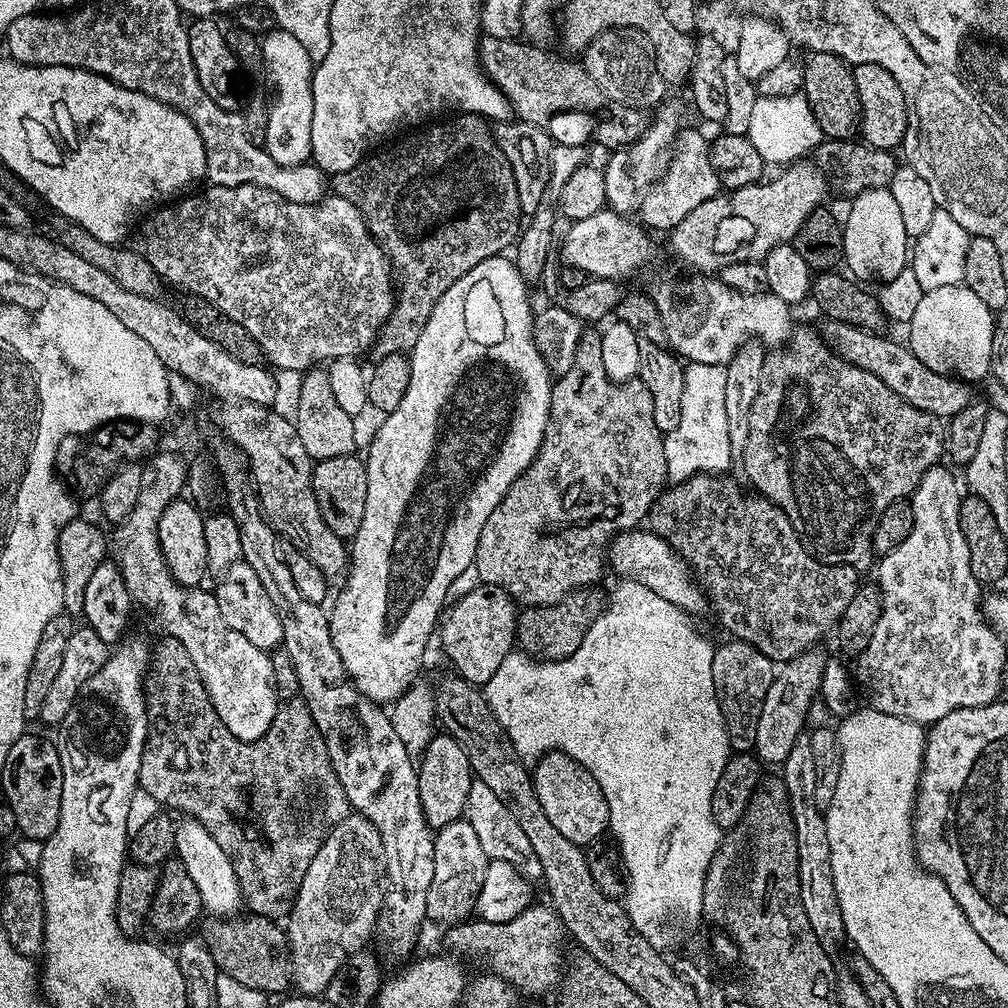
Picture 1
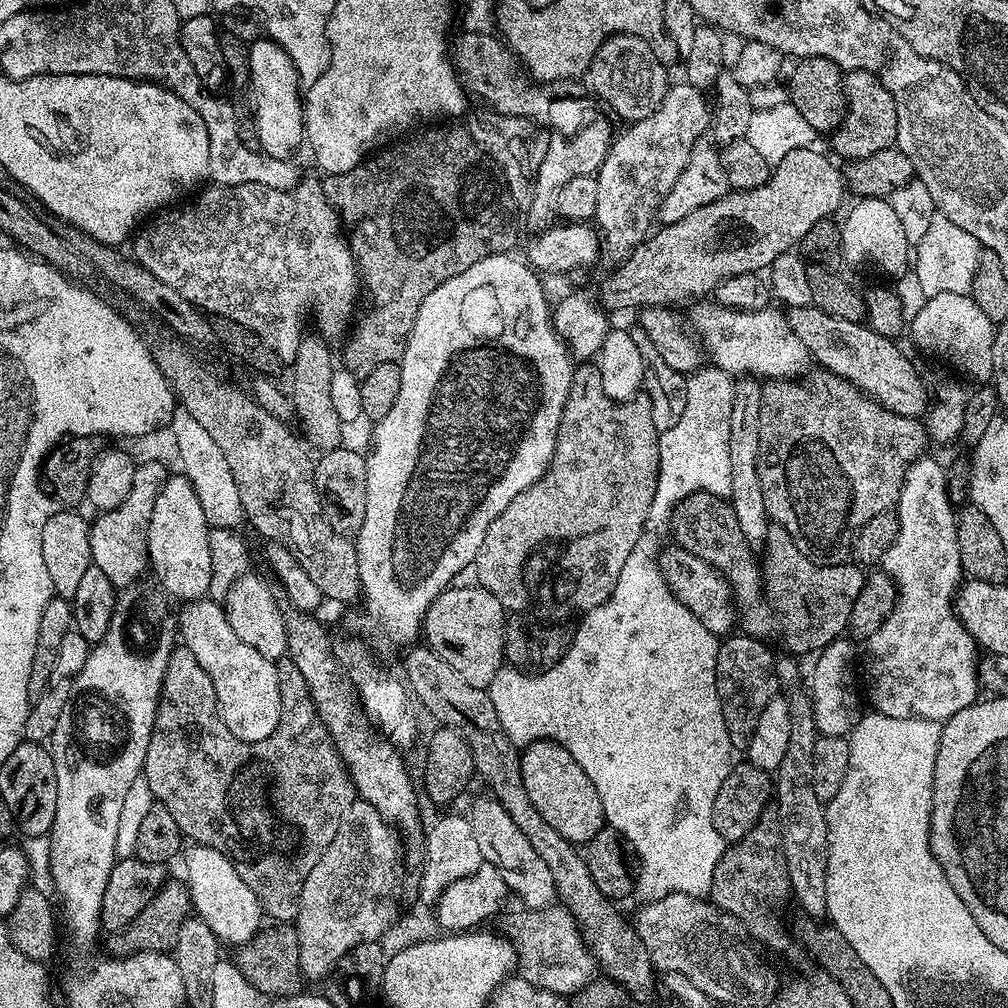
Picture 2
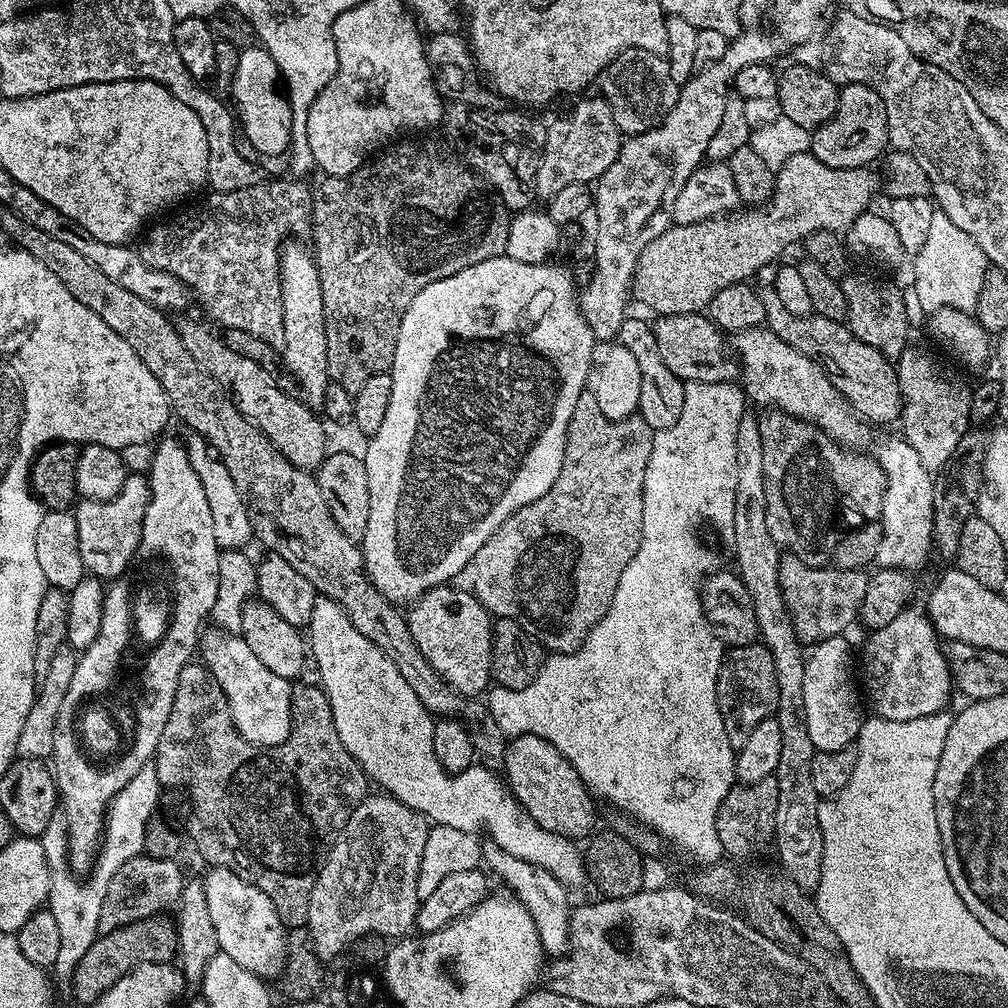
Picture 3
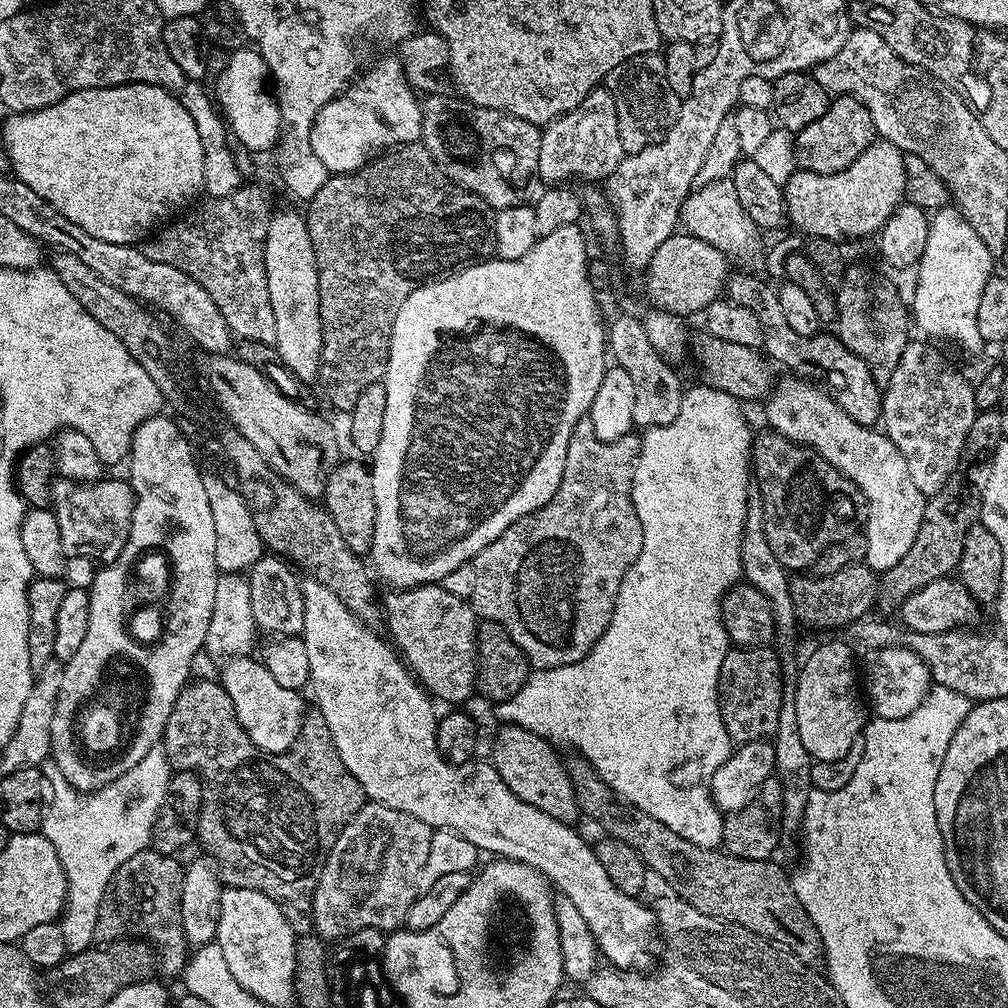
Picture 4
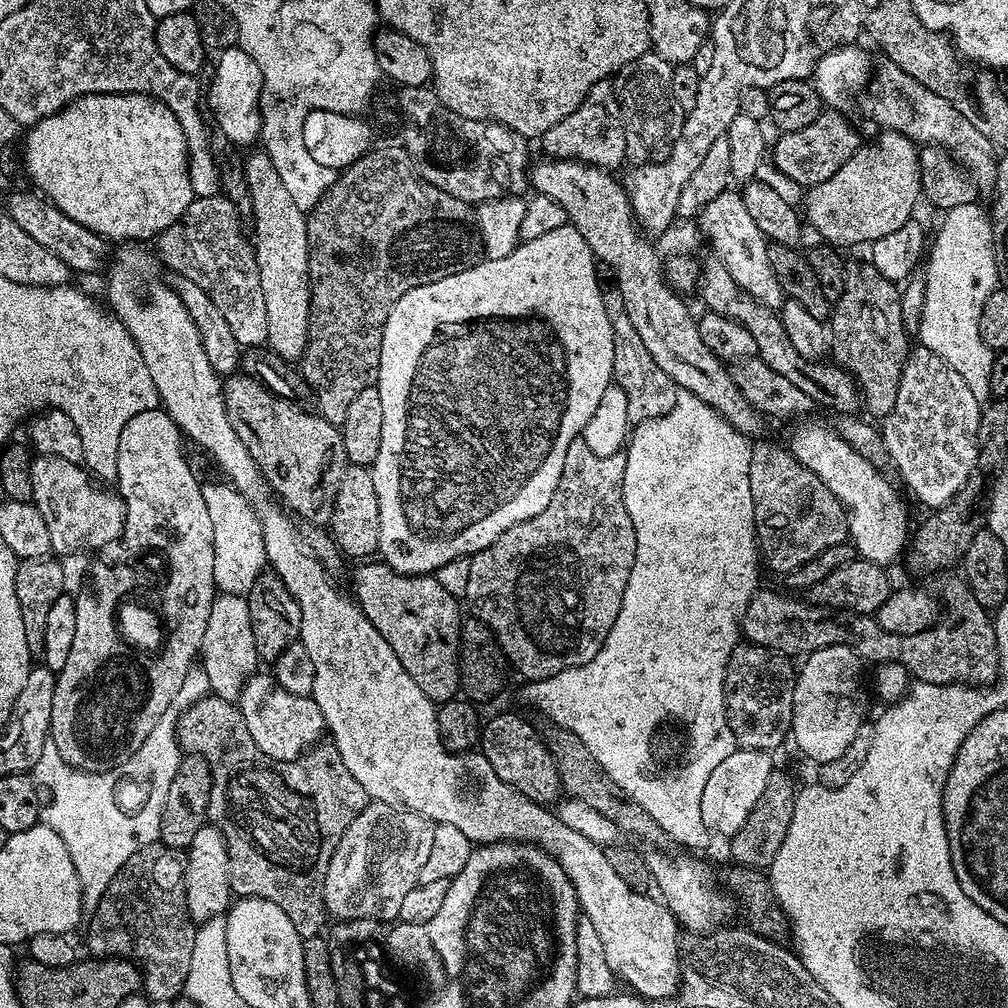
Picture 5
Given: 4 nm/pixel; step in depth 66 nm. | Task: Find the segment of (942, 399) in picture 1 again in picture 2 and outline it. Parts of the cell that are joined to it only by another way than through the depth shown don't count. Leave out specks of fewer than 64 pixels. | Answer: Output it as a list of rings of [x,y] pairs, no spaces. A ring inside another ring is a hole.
[[[811,306],[807,308],[787,309],[786,319],[790,330],[802,342],[802,346],[806,346],[809,357],[815,363],[817,360],[820,363],[819,367],[823,371],[831,372],[834,376],[840,376],[844,380],[849,380],[869,400],[876,401],[876,403],[894,414],[916,418],[927,409],[930,403],[929,389],[927,392],[920,385],[920,376],[916,373],[915,366],[908,361],[907,354],[896,345],[896,342],[889,339],[889,337],[878,334],[875,330],[869,328],[867,323],[827,316],[826,314],[822,314],[822,310]]]

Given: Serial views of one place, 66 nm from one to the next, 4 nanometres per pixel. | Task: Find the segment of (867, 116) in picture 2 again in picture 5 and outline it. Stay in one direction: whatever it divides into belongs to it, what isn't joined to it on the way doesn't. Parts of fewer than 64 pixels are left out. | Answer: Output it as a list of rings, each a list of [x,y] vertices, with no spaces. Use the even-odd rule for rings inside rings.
[[[836,110],[821,111],[820,116],[810,126],[802,126],[802,130],[780,132],[777,135],[776,149],[771,149],[770,160],[777,170],[788,180],[810,189],[818,183],[826,182],[837,174],[844,163],[851,158],[862,143],[862,137],[848,120],[843,120]]]

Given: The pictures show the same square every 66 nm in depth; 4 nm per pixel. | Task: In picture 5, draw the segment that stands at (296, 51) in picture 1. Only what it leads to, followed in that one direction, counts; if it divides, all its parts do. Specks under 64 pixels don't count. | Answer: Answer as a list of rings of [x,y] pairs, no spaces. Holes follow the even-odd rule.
[[[235,46],[221,51],[214,60],[213,82],[206,93],[206,108],[216,119],[222,135],[232,146],[252,144],[261,139],[262,77],[260,67],[246,54],[244,48]],[[217,58],[217,59],[216,59]],[[209,108],[209,109],[208,109]]]

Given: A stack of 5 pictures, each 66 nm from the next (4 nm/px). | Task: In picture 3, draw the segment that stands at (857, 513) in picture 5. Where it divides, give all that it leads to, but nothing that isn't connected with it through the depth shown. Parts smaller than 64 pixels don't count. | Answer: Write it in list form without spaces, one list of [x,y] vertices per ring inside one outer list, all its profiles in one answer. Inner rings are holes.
[[[759,326],[750,329],[746,329],[744,331],[735,333],[734,340],[736,340],[736,348],[734,344],[734,352],[738,357],[738,372],[742,377],[744,376],[744,381],[742,381],[742,387],[744,389],[744,395],[747,397],[749,401],[752,400],[756,404],[772,404],[773,409],[779,410],[784,413],[786,416],[794,416],[798,420],[807,420],[810,424],[815,424],[816,427],[820,428],[824,431],[825,436],[829,436],[832,440],[836,441],[837,444],[843,446],[848,450],[855,450],[860,454],[870,454],[871,459],[875,460],[877,464],[880,465],[880,469],[884,471],[884,501],[882,502],[882,506],[880,507],[880,514],[878,517],[879,523],[884,523],[884,533],[879,533],[877,542],[876,542],[876,559],[875,563],[879,565],[880,568],[898,568],[905,570],[913,570],[912,568],[916,568],[920,563],[923,562],[924,559],[928,556],[928,551],[932,552],[933,545],[933,532],[932,532],[932,515],[934,514],[934,476],[929,469],[926,469],[922,466],[922,462],[918,458],[918,454],[914,454],[914,446],[910,446],[903,438],[899,435],[896,436],[875,436],[873,429],[869,427],[867,423],[861,417],[857,416],[855,412],[853,412],[852,407],[848,405],[848,401],[845,400],[843,394],[837,390],[832,384],[832,379],[830,379],[827,374],[824,372],[824,368],[821,364],[819,364],[816,360],[811,360],[809,356],[806,354],[802,354],[798,350],[794,350],[792,346],[787,344],[786,342],[782,342],[780,338],[775,336],[773,332],[770,331],[767,326]]]

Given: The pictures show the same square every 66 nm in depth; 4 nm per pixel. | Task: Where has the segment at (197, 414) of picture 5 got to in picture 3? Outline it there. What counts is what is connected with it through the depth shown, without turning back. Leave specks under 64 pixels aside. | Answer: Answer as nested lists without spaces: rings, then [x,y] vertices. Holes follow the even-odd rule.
[[[318,598],[314,602],[314,610],[306,625],[306,640],[310,645],[310,660],[316,663],[316,672],[320,675],[319,687],[324,689],[328,705],[334,718],[334,730],[338,730],[338,738],[342,738],[342,746],[360,764],[365,776],[377,789],[383,790],[391,799],[402,802],[408,808],[427,818],[433,825],[445,824],[454,826],[454,830],[464,830],[483,834],[491,843],[496,844],[506,854],[514,858],[522,858],[558,878],[566,886],[580,884],[586,880],[586,860],[578,849],[577,841],[567,840],[564,836],[554,834],[550,830],[542,830],[534,818],[524,813],[524,807],[516,797],[508,791],[505,781],[493,769],[473,766],[461,772],[448,772],[440,765],[434,754],[432,745],[432,726],[434,717],[431,712],[418,702],[418,694],[410,690],[406,678],[398,674],[398,666],[386,658],[366,634],[358,634],[358,630],[350,622],[348,615],[333,600]]]

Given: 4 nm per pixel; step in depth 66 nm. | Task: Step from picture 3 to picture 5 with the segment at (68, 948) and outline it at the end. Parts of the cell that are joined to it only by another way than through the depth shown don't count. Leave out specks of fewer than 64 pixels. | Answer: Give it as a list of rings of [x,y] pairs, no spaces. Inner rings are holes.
[[[50,742],[42,750],[42,758],[38,758],[30,775],[46,793],[42,823],[62,838],[66,854],[70,854],[70,862],[74,862],[74,870],[78,874],[83,911],[91,914],[118,870],[122,870],[131,856],[148,844],[159,841],[162,815],[136,816],[136,820],[120,816],[120,812],[112,808],[112,792],[108,792],[112,784],[104,784],[104,780],[100,780],[100,772],[79,772],[77,768],[71,768],[62,754],[58,754],[58,746]]]

